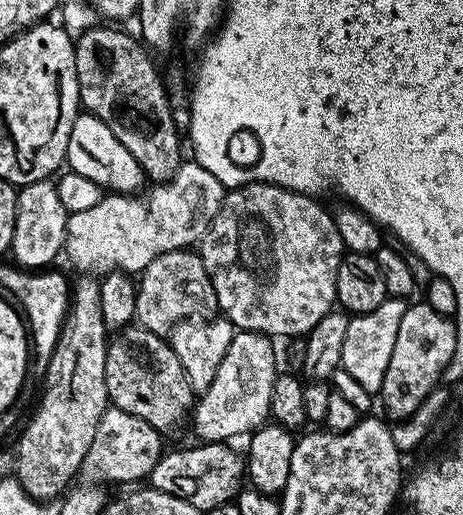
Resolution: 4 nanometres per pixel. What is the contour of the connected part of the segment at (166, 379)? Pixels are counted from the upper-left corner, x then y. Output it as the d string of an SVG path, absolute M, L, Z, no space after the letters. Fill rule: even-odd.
M128 327L116 332L110 338L105 355L105 383L110 404L121 411L129 411L129 415L137 415L145 419L160 433L170 435L175 433L183 424L188 424L197 400L191 392L191 384L181 367L181 359L171 350L170 344L160 334L142 327Z

